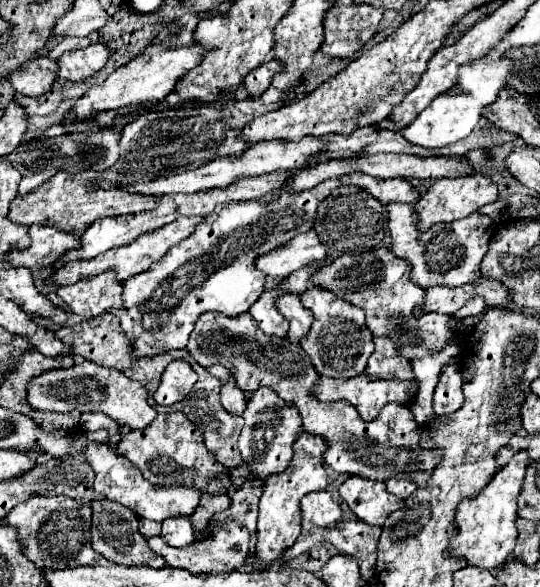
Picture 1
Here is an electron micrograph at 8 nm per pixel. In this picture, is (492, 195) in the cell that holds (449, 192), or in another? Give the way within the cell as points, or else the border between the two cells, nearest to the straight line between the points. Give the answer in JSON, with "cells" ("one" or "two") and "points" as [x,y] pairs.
{"cells":"one","points":[[469,196]]}

